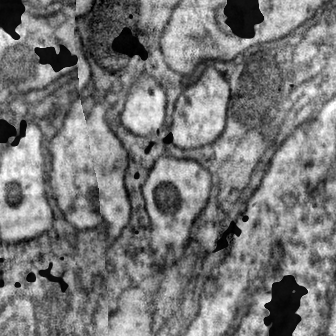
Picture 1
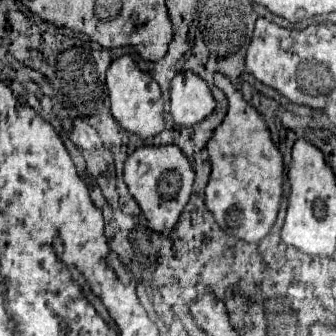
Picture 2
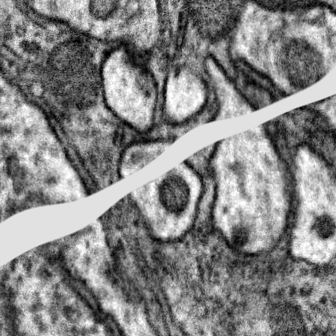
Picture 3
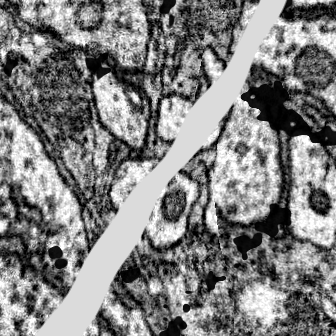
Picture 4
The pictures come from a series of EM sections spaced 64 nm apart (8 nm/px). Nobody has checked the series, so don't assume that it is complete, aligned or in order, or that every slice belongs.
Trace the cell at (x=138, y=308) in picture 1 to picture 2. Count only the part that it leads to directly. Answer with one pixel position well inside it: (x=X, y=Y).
(x=209, y=315)

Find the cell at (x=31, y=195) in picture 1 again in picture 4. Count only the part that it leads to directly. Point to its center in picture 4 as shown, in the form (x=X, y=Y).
(x=318, y=203)

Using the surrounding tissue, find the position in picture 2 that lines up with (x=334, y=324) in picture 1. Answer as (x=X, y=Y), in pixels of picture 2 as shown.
(x=1, y=310)

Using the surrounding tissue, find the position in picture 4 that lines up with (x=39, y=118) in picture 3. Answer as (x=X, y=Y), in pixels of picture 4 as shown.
(x=36, y=144)

